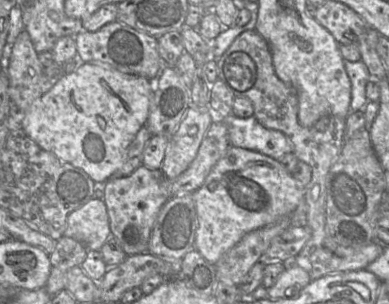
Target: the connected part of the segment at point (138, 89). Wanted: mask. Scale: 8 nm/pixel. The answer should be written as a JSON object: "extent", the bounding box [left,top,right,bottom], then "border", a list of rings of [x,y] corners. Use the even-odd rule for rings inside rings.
{"extent":[20,62,153,182],"border":[[[85,62],[74,72],[61,76],[48,91],[35,100],[31,106],[22,113],[20,125],[25,133],[42,149],[54,154],[61,160],[69,162],[75,167],[81,168],[92,178],[93,181],[106,182],[110,179],[113,173],[121,167],[126,159],[129,144],[132,142],[139,129],[146,125],[152,95],[153,90],[151,80],[147,78],[121,72],[104,62]]]}

